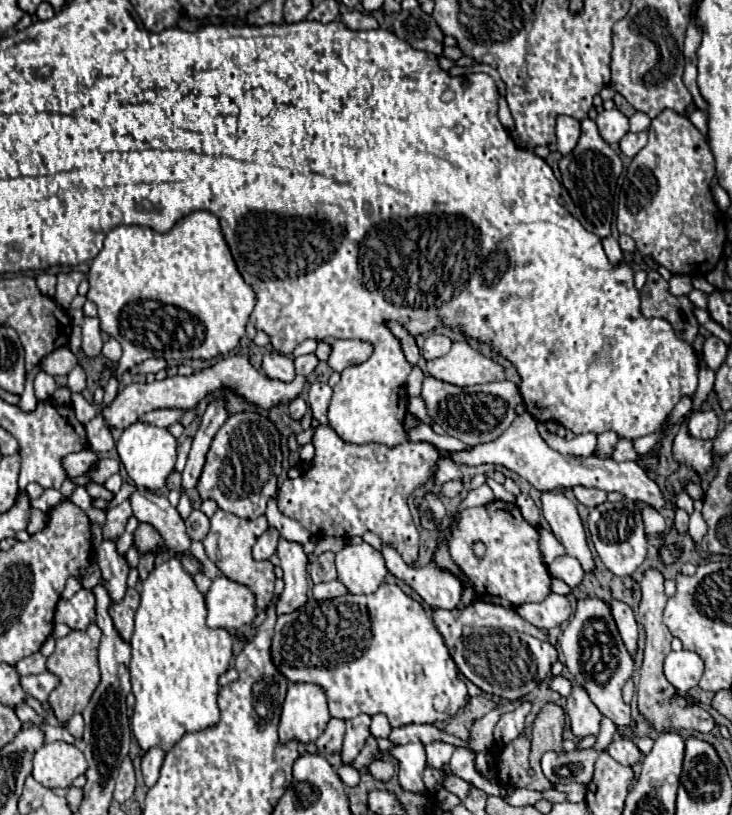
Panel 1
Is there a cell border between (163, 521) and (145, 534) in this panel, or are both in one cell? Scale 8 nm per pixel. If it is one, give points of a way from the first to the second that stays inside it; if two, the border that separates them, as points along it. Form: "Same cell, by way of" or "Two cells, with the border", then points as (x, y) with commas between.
Two cells, with the border (140, 522), (152, 524), (161, 533), (171, 552)

